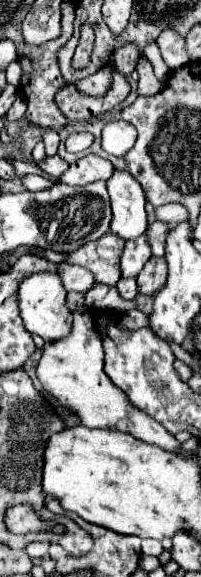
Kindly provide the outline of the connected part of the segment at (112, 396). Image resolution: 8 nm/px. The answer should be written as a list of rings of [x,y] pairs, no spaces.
[[[79,307],[73,311],[73,331],[69,337],[47,343],[43,357],[37,365],[37,377],[43,383],[43,387],[59,401],[59,405],[71,409],[85,427],[95,429],[111,429],[129,433],[145,443],[153,443],[157,447],[163,447],[165,451],[177,453],[181,443],[163,429],[153,417],[147,417],[147,413],[135,409],[131,401],[123,395],[121,389],[117,389],[111,379],[103,371],[103,343],[101,335],[97,333],[89,307]]]

